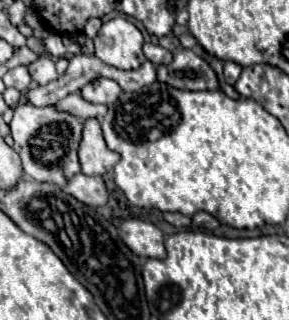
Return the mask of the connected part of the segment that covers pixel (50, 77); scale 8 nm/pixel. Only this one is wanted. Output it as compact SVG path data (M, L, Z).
M43 52L43 54L39 54L39 58L35 60L35 62L31 62L29 66L29 74L31 74L31 78L37 82L37 84L49 84L49 82L53 82L53 80L57 80L57 70L55 70L55 62L53 62L53 58L47 54L47 52Z

